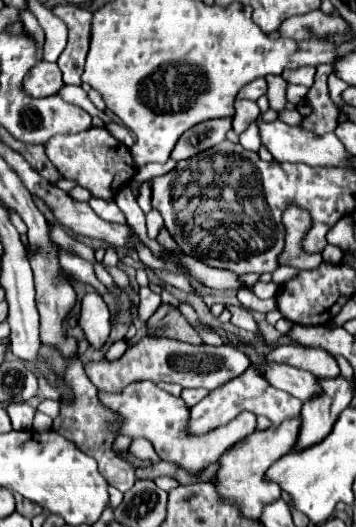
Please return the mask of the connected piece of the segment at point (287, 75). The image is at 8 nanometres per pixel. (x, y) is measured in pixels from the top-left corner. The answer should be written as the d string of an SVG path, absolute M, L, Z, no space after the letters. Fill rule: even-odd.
M302 66L302 68L298 68L298 70L290 70L290 68L286 68L284 72L282 72L282 78L286 80L286 82L290 82L290 84L304 84L304 86L312 86L312 82L314 82L314 70L316 68L312 68L312 66Z

